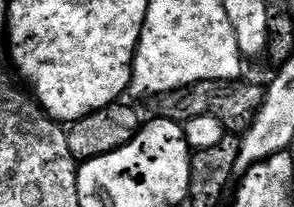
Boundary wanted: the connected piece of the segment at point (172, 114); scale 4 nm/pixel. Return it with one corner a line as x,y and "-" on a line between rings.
201,80
195,84
181,84
176,90
166,93
157,101
157,115
163,120
175,120
185,125
192,118
207,116
216,118
230,134
244,134
252,126
256,114
262,108
263,85
242,84
228,80

